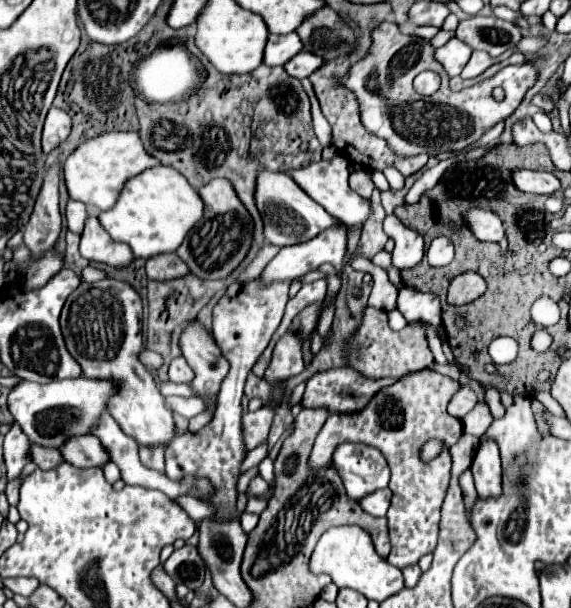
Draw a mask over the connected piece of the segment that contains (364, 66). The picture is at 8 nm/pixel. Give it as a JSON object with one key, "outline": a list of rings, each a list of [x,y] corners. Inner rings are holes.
{"outline":[[[383,21],[371,31],[371,47],[367,55],[357,61],[345,77],[339,79],[339,83],[343,83],[343,87],[349,89],[357,99],[363,127],[369,133],[385,139],[389,147],[403,157],[417,153],[437,155],[465,149],[467,145],[475,143],[487,129],[507,119],[519,107],[535,81],[537,69],[533,64],[507,65],[495,77],[455,93],[449,89],[449,75],[433,59],[433,47],[429,41],[403,35],[391,21]],[[425,69],[433,69],[441,77],[441,87],[431,97],[419,95],[413,89],[415,75]],[[497,85],[505,89],[505,99],[501,103],[491,97],[491,91]]]}

